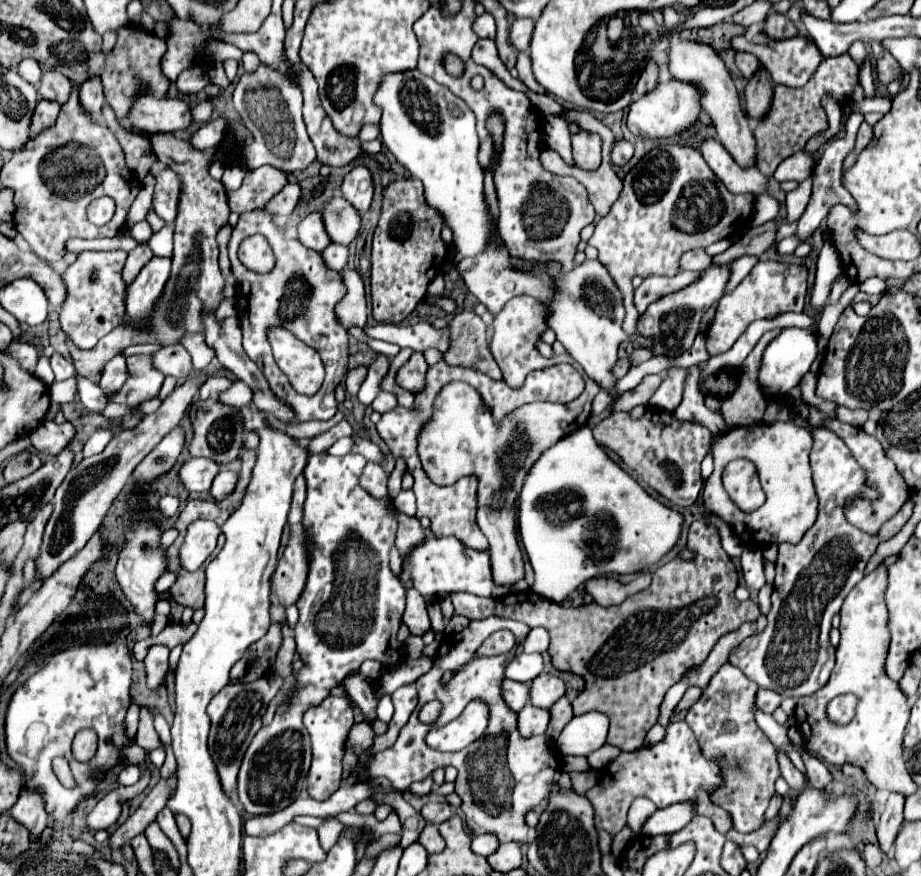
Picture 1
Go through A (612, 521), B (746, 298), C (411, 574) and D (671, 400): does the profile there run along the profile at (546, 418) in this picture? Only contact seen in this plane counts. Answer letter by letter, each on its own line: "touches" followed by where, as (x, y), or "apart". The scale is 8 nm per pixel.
A: touches (527, 472)
B: apart
C: touches (491, 574)
D: apart

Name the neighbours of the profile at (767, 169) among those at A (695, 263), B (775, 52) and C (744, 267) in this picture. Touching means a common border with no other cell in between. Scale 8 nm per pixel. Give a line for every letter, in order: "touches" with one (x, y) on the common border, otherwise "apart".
A: apart
B: touches (805, 84)
C: apart

